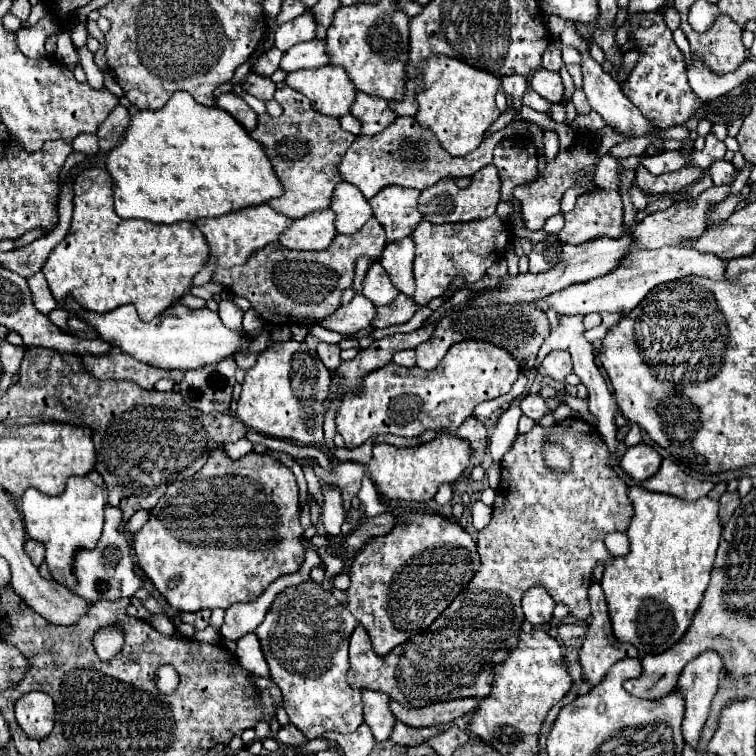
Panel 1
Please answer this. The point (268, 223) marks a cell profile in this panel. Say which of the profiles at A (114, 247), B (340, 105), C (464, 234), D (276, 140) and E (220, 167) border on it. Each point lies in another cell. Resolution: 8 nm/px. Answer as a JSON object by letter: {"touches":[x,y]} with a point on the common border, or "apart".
{"A":{"touches":[205,240]},"B":"apart","C":"apart","D":{"touches":[279,212]},"E":{"touches":[229,212]}}

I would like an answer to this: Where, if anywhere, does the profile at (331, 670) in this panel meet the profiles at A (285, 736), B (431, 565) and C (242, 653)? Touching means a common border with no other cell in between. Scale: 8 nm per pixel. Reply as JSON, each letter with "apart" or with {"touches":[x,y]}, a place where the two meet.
{"A":{"touches":[299,730]},"B":{"touches":[352,615]},"C":{"touches":[263,653]}}

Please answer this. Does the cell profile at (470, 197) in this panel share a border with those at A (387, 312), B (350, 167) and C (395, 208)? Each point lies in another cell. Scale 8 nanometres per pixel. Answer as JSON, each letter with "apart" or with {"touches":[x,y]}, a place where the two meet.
{"A":"apart","B":{"touches":[436,183]},"C":{"touches":[418,205]}}

